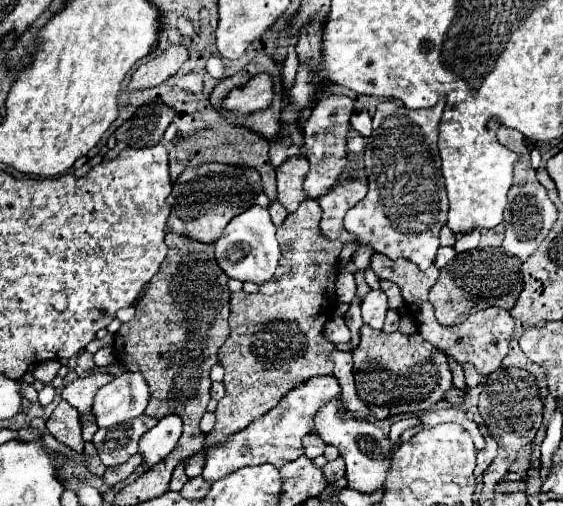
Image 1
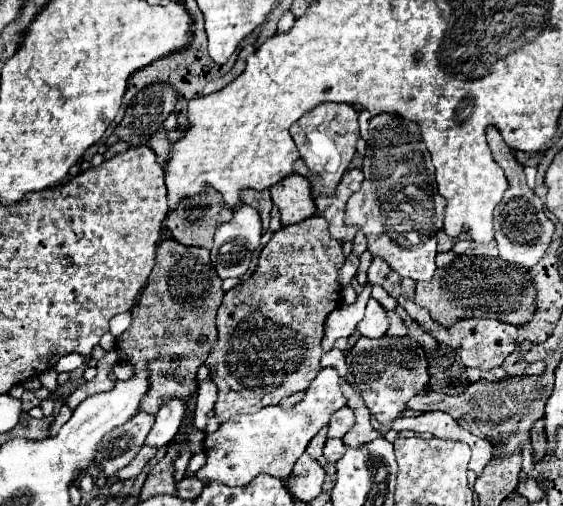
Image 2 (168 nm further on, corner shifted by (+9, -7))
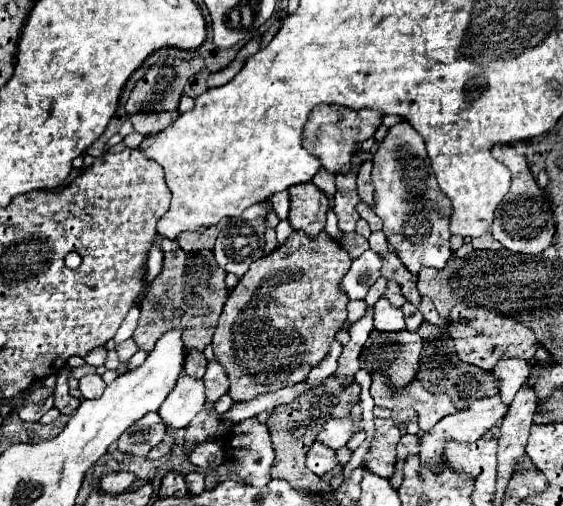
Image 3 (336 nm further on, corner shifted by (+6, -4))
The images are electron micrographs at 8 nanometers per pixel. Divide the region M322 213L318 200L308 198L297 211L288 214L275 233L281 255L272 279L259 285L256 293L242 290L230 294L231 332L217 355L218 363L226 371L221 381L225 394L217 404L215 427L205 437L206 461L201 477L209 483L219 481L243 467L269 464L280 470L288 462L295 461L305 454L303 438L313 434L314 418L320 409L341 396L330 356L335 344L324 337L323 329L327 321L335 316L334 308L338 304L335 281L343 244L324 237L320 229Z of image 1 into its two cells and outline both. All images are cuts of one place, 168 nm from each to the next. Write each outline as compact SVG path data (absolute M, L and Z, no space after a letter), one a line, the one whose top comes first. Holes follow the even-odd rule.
M307 199L299 205L297 211L288 214L286 220L277 228L275 237L280 247L278 267L272 279L259 285L256 293L236 291L230 294L229 326L230 336L218 351L218 363L224 367L226 374L221 381L225 394L218 401L215 411L216 424L211 433L207 433L207 446L213 442L222 442L252 424L252 421L266 415L279 401L297 385L303 385L312 377L333 373L330 354L334 345L324 337L323 329L327 321L334 317L337 296L335 281L339 273L339 255L342 242L327 240L320 229L322 209L317 199Z
M333 373L312 377L303 385L297 385L286 393L281 401L270 409L266 415L252 421L242 431L231 435L225 441L213 442L205 450L206 461L201 477L209 483L214 483L234 473L238 469L249 466L269 464L281 469L290 461L295 461L304 455L303 438L313 434L314 418L317 417L323 405L341 396L340 384Z

